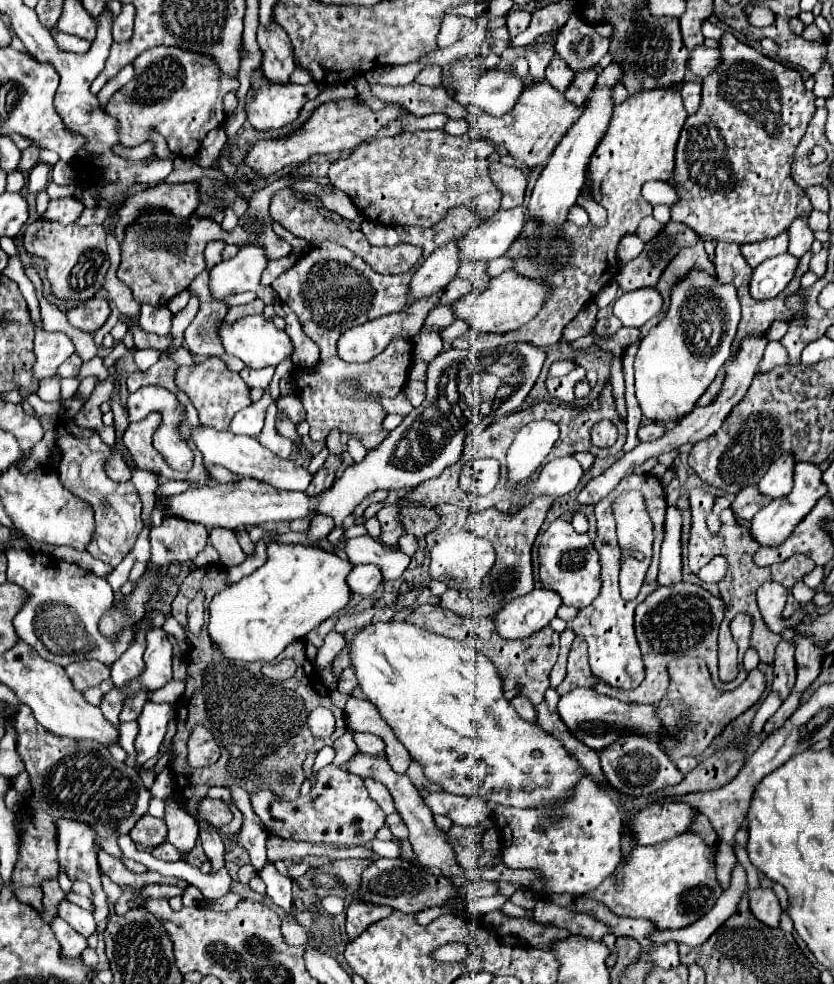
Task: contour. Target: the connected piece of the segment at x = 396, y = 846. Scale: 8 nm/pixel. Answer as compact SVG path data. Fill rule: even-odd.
M376 839L376 841L368 843L366 847L374 849L380 857L400 857L400 853L402 853L402 845L400 845L398 841L388 841L388 843L384 843L384 841Z

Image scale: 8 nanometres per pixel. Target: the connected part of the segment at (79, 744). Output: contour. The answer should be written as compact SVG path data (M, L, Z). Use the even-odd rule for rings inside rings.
M22 705L16 717L18 751L24 767L30 775L34 795L24 803L24 811L30 815L32 825L20 839L20 855L12 873L16 887L40 885L44 879L56 879L54 875L54 851L56 851L56 819L78 819L96 829L98 847L116 859L122 859L122 851L116 845L116 837L130 833L136 821L148 811L150 791L134 769L126 763L112 759L108 749L100 749L94 741L72 741L68 737L56 737L48 733L34 717L32 711Z

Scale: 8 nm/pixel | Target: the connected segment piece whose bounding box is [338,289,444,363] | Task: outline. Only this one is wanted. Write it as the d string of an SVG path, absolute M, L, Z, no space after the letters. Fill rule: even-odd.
M444 289L434 293L432 297L424 297L420 299L416 305L412 305L410 309L402 311L402 313L392 313L392 315L386 315L386 317L378 317L374 321L368 321L364 325L358 325L358 327L352 327L350 331L346 331L340 341L338 341L338 355L344 359L344 361L356 361L356 363L364 363L364 361L370 361L374 355L378 355L396 335L408 335L408 337L414 337L420 327L424 325L424 319L428 317L426 313L432 311L436 307L436 303L440 301L440 297L444 295Z

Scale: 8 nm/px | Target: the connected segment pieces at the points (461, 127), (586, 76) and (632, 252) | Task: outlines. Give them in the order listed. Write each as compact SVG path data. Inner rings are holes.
M452 119L452 121L446 123L444 131L452 136L466 135L468 133L468 123L466 123L466 119Z
M592 69L576 73L574 79L572 79L572 83L570 83L568 89L564 91L566 99L568 99L568 101L574 101L574 103L578 103L578 105L582 105L582 103L588 99L590 91L594 89L594 85L596 85L596 77L598 77L598 75L596 75Z
M630 233L630 235L624 235L620 239L620 245L618 245L618 259L620 259L620 265L628 263L630 259L634 259L640 251L642 251L644 243L642 239L636 235L636 233Z

